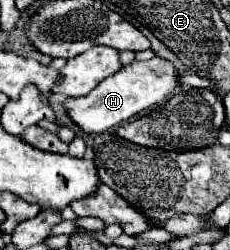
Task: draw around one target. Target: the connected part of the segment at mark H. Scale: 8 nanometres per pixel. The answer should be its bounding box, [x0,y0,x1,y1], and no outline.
[63,58,177,134]

